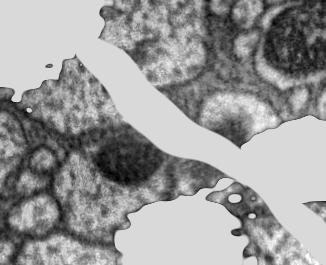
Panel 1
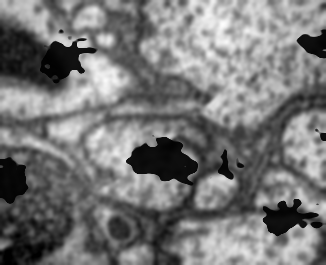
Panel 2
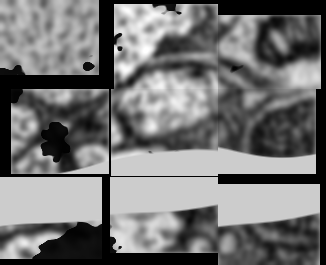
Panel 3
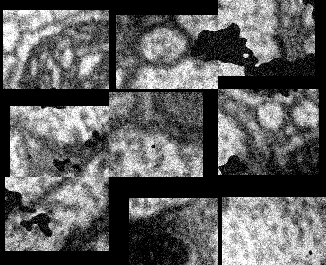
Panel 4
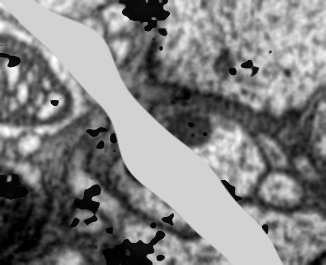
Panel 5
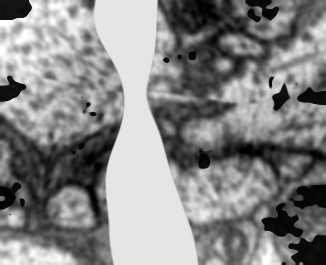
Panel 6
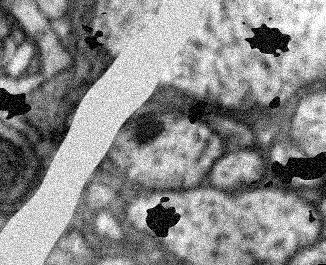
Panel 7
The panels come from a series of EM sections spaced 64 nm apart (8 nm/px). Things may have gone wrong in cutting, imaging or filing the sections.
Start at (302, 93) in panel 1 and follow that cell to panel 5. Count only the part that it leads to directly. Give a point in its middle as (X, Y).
(28, 145)

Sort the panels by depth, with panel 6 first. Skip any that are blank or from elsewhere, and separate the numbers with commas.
6, 2, 3, 7, 5, 4, 1

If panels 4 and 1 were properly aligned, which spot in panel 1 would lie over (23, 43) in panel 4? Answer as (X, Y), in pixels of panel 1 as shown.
(263, 16)

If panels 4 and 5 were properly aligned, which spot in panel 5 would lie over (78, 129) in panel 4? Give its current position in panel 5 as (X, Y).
(260, 97)

